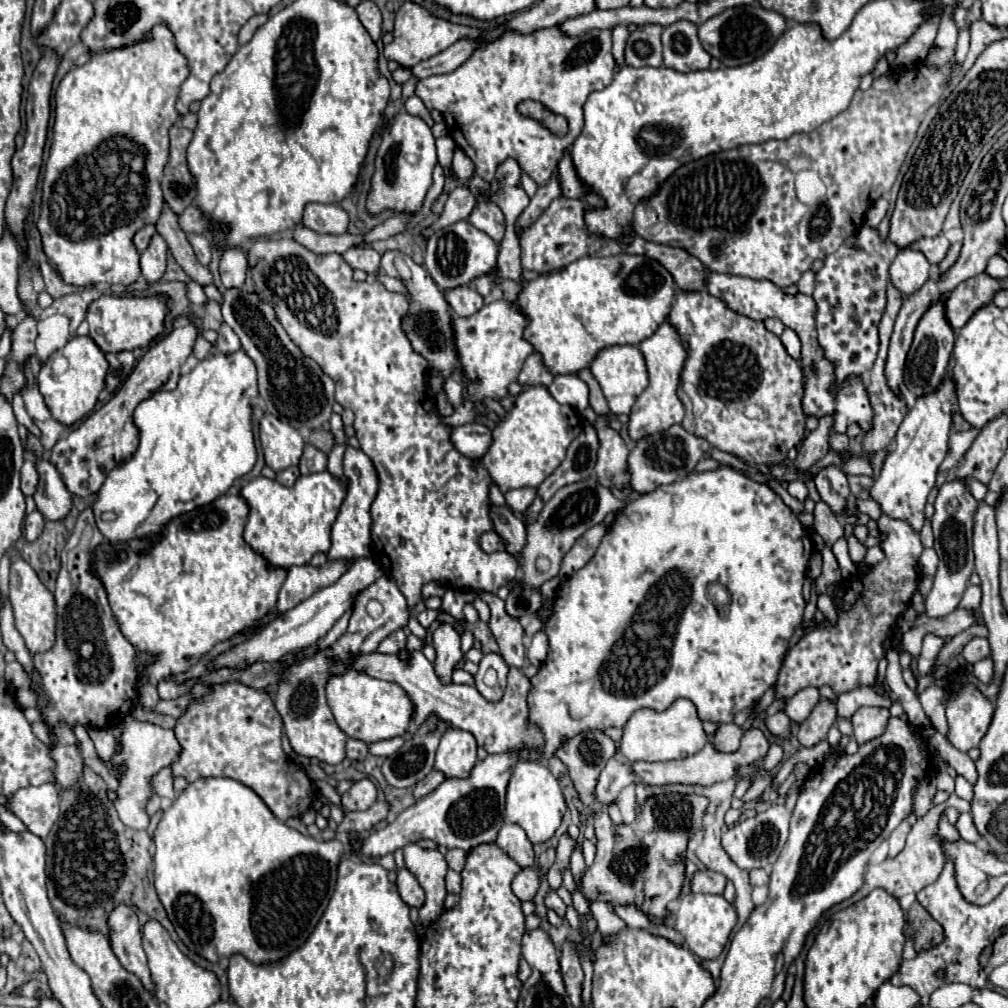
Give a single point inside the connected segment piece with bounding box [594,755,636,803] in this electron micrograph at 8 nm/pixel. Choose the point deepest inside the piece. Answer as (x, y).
(618, 773)

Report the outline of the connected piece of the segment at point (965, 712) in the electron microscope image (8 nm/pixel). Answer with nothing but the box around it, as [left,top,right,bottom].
[946,685,994,753]

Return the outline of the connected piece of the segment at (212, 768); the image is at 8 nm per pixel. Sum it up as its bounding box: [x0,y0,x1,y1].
[172,683,312,821]

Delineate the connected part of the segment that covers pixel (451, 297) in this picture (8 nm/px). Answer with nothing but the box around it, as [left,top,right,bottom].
[444,287,484,317]

